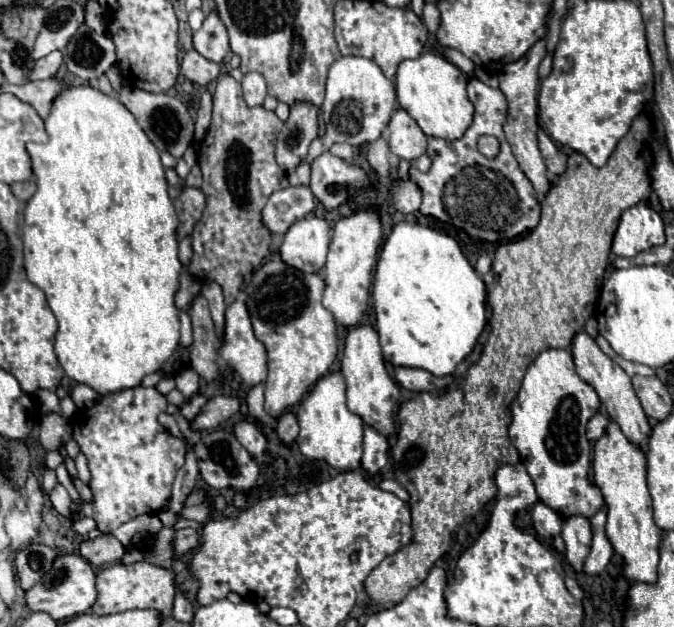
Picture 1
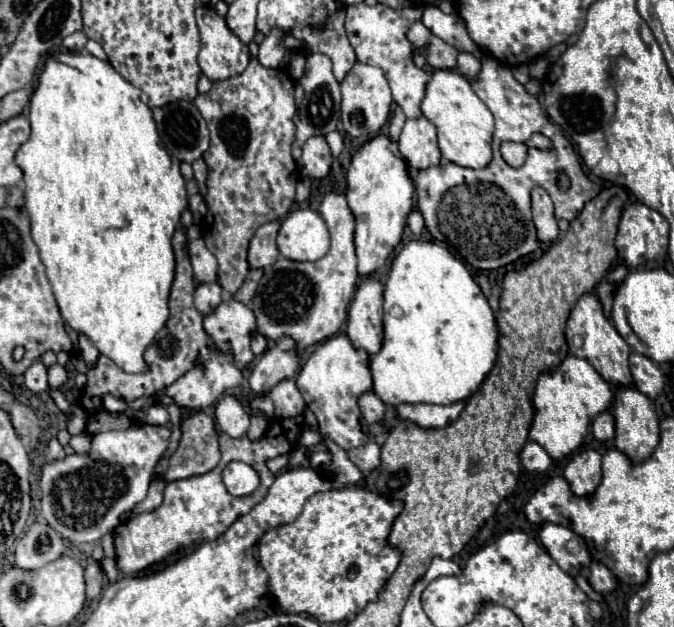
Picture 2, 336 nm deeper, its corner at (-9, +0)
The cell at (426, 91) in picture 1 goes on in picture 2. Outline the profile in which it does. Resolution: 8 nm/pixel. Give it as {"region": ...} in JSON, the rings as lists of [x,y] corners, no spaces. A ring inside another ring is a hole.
{"region":[[[449,69],[435,71],[427,83],[421,111],[437,127],[442,163],[451,162],[469,169],[483,169],[491,163],[493,115],[461,73]]]}

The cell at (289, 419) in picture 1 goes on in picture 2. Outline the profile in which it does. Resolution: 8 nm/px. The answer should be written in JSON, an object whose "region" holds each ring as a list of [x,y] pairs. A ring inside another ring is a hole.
{"region":[[[293,379],[279,381],[269,391],[271,401],[275,403],[275,415],[277,417],[293,417],[305,411],[305,401],[301,399],[301,393],[297,391],[297,385]]]}

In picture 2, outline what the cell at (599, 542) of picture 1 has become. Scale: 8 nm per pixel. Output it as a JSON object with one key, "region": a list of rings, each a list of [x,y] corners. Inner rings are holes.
{"region":[[[593,561],[591,563],[591,577],[589,577],[589,583],[591,583],[591,587],[597,591],[597,593],[611,593],[615,587],[617,587],[617,579],[613,577],[613,573],[605,567],[605,565],[601,565],[601,563],[597,563],[597,561]]]}

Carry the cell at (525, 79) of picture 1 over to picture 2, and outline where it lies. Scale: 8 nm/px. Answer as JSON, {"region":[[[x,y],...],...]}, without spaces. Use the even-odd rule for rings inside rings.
{"region":[[[535,187],[531,191],[531,211],[533,211],[533,223],[537,227],[537,239],[541,243],[551,243],[559,235],[557,219],[553,215],[553,203],[545,189]]]}

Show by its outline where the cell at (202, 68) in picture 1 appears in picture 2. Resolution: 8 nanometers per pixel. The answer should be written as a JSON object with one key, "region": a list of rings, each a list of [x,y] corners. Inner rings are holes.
{"region":[[[199,5],[195,9],[195,15],[197,15],[199,33],[201,33],[201,51],[199,51],[199,67],[201,67],[201,71],[211,81],[229,79],[229,77],[235,77],[241,71],[245,71],[249,49],[237,35],[233,35],[233,31],[227,27],[225,19],[219,17],[211,5]]]}

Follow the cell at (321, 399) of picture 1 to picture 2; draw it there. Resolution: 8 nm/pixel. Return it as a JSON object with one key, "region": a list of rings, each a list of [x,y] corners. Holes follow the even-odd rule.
{"region":[[[345,333],[325,339],[301,367],[295,383],[307,407],[315,413],[321,433],[331,437],[341,449],[359,447],[369,439],[367,423],[363,423],[357,407],[357,397],[371,389],[369,355],[363,349],[353,347]]]}

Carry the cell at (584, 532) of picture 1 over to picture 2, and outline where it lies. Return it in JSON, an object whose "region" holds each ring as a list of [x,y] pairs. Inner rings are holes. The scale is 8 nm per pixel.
{"region":[[[595,449],[577,453],[565,467],[565,477],[575,495],[591,495],[601,483],[601,455]]]}

